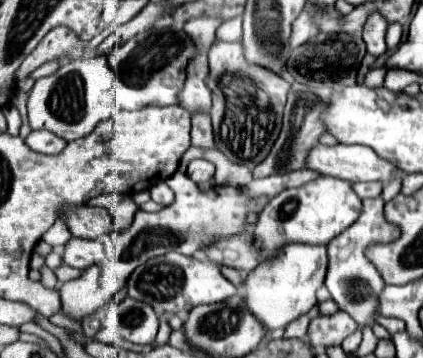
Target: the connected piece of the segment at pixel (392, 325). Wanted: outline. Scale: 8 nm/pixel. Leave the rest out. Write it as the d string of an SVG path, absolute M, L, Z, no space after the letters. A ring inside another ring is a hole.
M379 316L377 322L387 328L387 332L393 336L393 332L401 332L401 328L405 328L405 322L403 320L397 320L397 318L385 318L385 316Z

